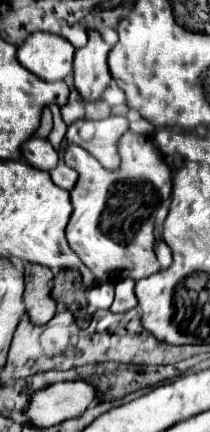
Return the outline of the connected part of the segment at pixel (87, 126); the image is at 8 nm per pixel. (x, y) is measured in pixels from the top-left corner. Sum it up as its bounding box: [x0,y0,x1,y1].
[65,115,129,171]

